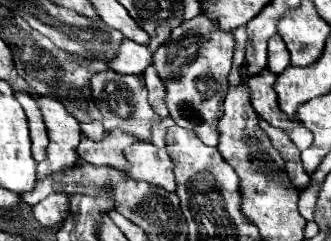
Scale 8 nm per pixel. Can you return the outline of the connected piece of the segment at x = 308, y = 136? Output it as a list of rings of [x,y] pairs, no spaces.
[[[266,67],[266,71],[260,71],[260,75],[254,75],[252,79],[248,79],[248,85],[252,89],[252,107],[272,127],[282,127],[284,131],[292,133],[290,137],[300,149],[310,147],[312,145],[312,133],[306,127],[302,127],[298,121],[290,121],[280,111],[278,101],[276,101],[276,91],[274,91],[274,81],[276,81],[276,73],[268,71],[268,67]]]

